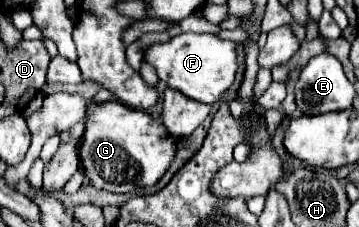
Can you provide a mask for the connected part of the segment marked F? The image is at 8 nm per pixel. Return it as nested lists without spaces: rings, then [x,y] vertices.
[[[182,33],[172,37],[166,43],[152,43],[142,49],[144,61],[150,63],[158,79],[190,99],[198,103],[214,103],[220,95],[232,85],[236,73],[236,51],[232,41],[218,39],[214,35],[198,35],[198,33]]]

